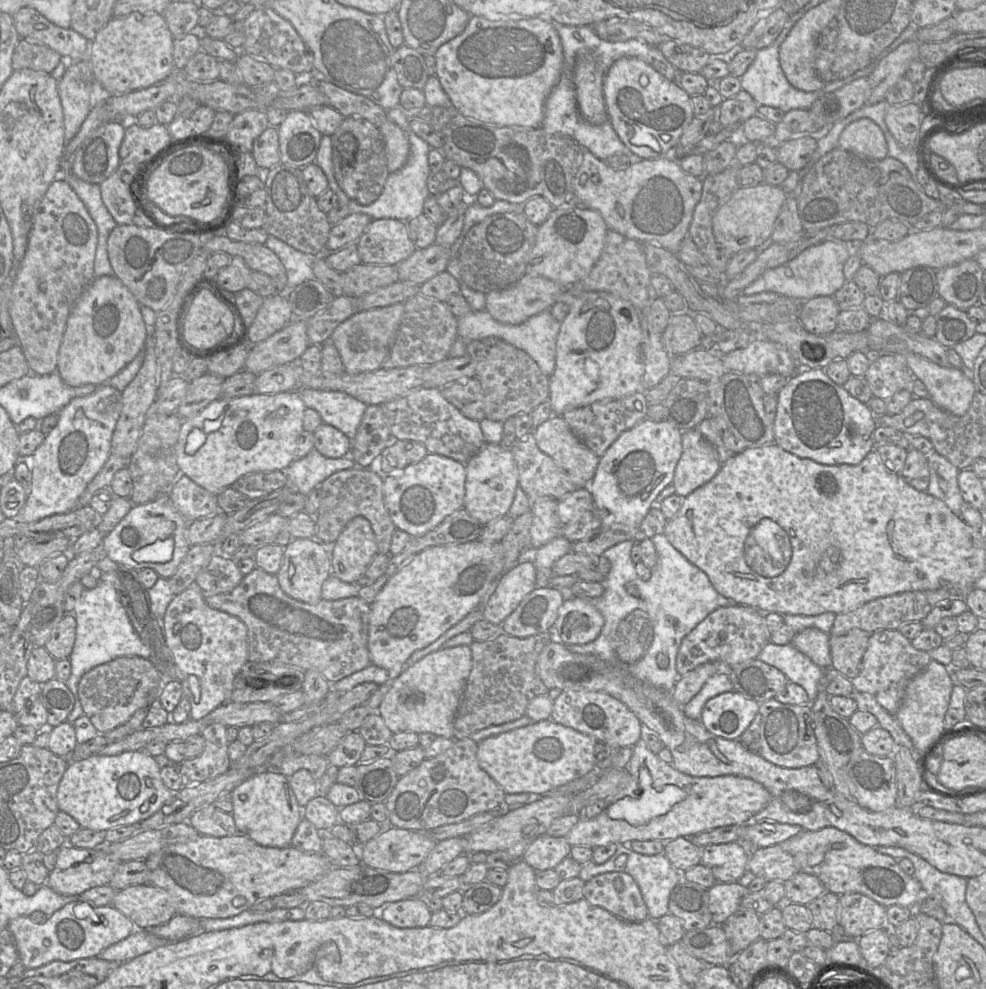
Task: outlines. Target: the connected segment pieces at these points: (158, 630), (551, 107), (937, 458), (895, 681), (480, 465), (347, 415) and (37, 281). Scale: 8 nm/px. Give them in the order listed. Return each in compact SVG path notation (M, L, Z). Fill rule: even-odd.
M119 564L116 570L102 572L97 580L97 584L100 579L101 581L109 582L116 590L119 600L127 613L133 628L139 635L143 644L150 650L149 660L160 673L176 678L174 657L165 640L164 621L153 612L148 589L140 582L138 570Z
M556 25L556 30L560 37L563 49L563 69L558 84L552 90L545 102L544 119L540 128L548 133L559 134L572 138L580 146L590 151L599 160L606 160L616 154L627 155L631 159L631 164L644 160L634 155L624 145L613 129L609 119L601 125L593 125L582 117L578 109L573 83L573 61L575 61L575 55L577 55L577 46L580 45L580 41L577 36L577 26Z
M934 449L927 455L930 482L926 492L940 500L958 517L964 500L958 485L960 470Z
M898 629L877 630L871 633L862 658L861 670L851 682L856 691L871 694L885 710L895 715L902 703L908 682L924 670L931 660L927 651L914 648L911 641Z
M485 443L466 463L464 509L482 526L508 514L518 487L518 469L510 449Z
M297 389L292 391L299 393L307 408L312 408L320 414L323 423L337 428L350 440L356 436L358 427L368 405L340 391L320 391L314 389Z
M56 178L37 204L28 234L27 249L18 266L13 282L9 314L14 335L29 365L38 375L57 371L58 353L69 314L87 286L94 280L94 260L98 230L85 205L63 179Z

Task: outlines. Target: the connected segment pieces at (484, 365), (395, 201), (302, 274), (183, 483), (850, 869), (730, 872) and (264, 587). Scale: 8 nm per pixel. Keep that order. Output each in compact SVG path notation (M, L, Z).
M494 337L468 341L466 355L475 362L475 378L481 383L485 397L485 417L504 423L518 414L530 414L549 399L549 377L523 350Z
M401 106L387 110L387 118L398 125L406 132L410 144L410 151L406 163L397 171L389 173L385 186L380 196L369 205L362 205L354 199L350 199L337 183L332 163L332 142L331 136L322 135L319 149L315 158L315 163L325 173L329 188L337 195L338 202L347 204L350 213L364 213L372 219L393 218L404 222L409 222L423 213L424 202L430 195L427 187L427 180L430 174L428 155L431 147L410 128L409 114Z
M268 235L265 245L279 257L284 265L287 289L293 289L306 280L315 279L313 264L319 256L301 252L272 235Z
M180 475L173 483L170 500L189 522L219 511L217 495L199 486L186 475Z
M837 828L803 831L782 842L780 846L792 855L799 872L817 877L828 892L839 896L861 893L886 908L892 905L916 908L923 898L919 881L906 874L899 866L898 860L877 852L873 847L860 843Z
M742 840L703 848L702 865L708 867L718 883L735 883L747 873L749 857L755 848Z
M256 567L232 591L206 596L205 601L209 607L235 616L246 625L249 661L285 663L305 671L315 669L330 683L372 663L368 649L371 607L358 596L321 599L312 605L287 595L276 574Z

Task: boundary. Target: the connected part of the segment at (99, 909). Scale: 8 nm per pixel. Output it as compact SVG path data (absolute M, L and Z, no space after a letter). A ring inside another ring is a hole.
M74 901L54 912L44 923L35 923L29 916L20 916L9 921L8 930L26 969L37 968L53 961L73 961L98 957L107 947L128 937L135 929L134 923L112 905L95 906L85 901Z

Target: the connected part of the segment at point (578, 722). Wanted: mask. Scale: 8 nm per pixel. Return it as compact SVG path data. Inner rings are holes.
M562 690L553 701L551 720L612 747L633 747L641 739L642 723L621 701L604 692L590 690Z

